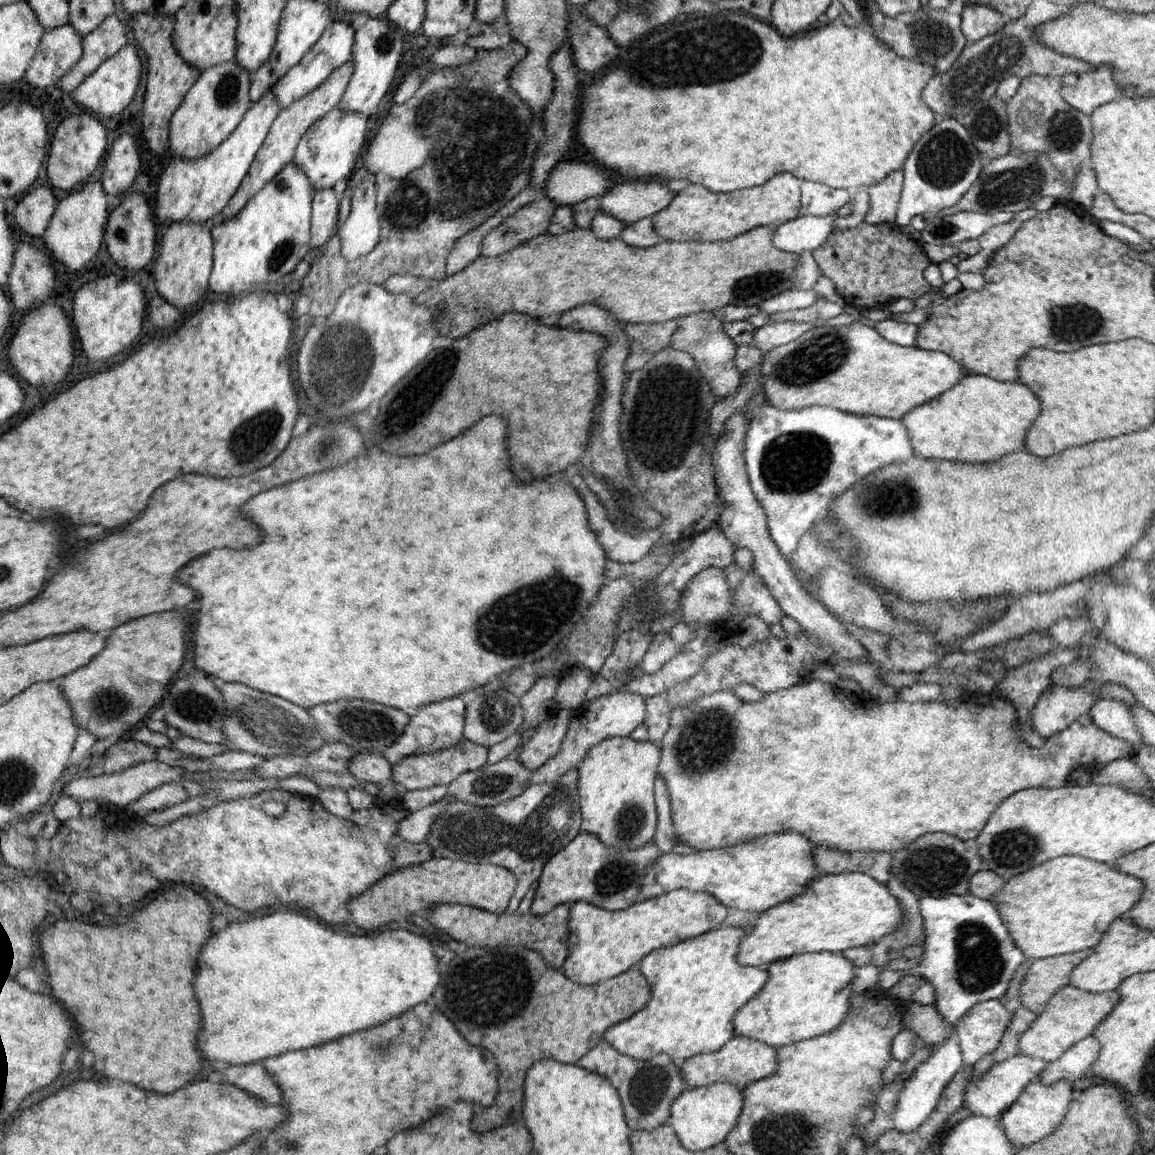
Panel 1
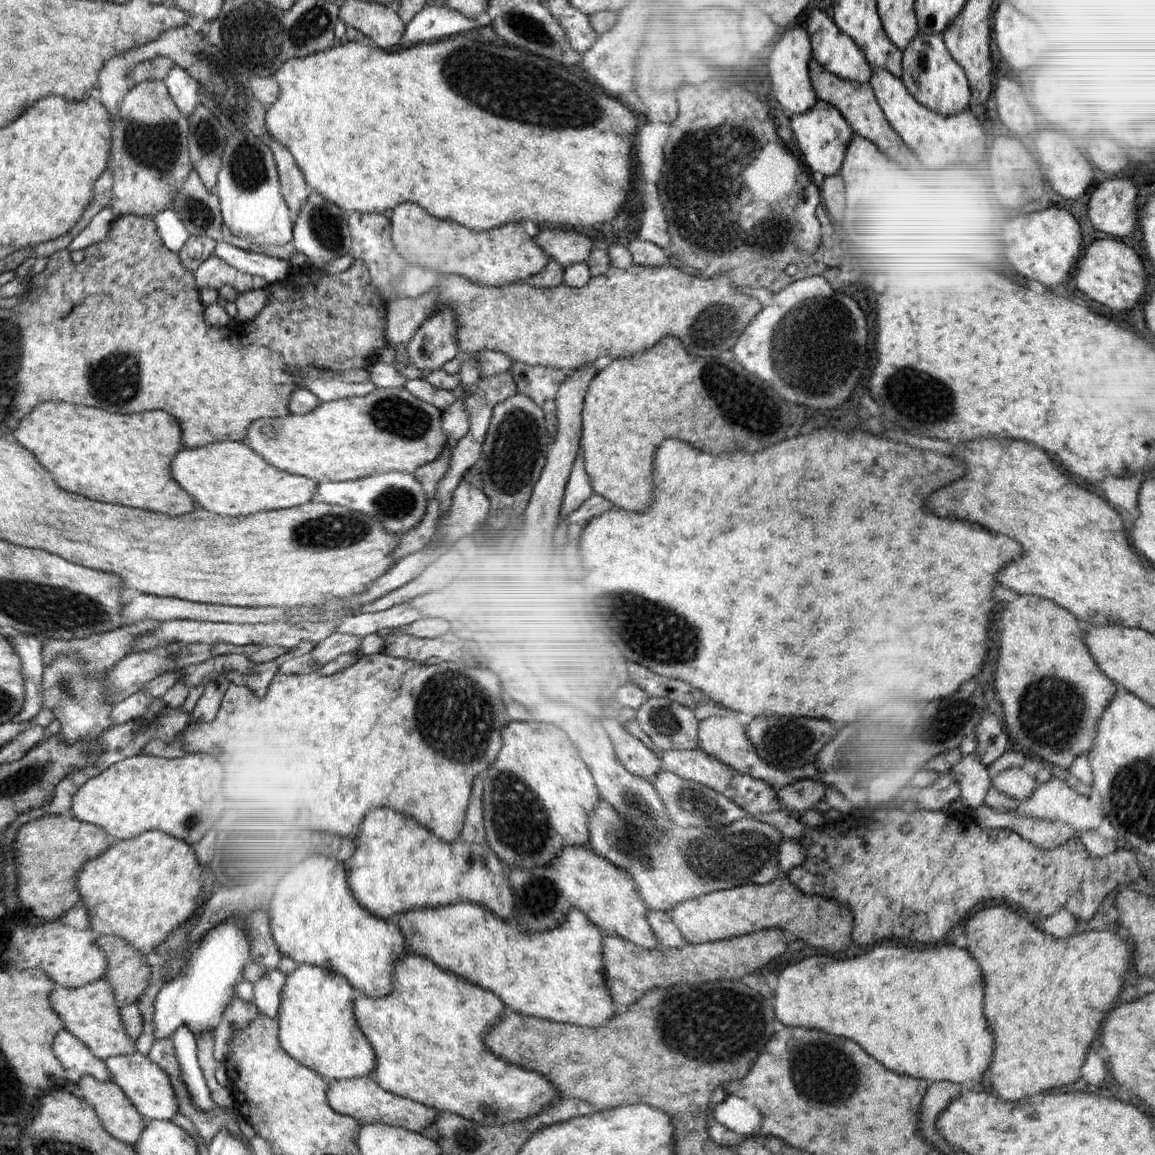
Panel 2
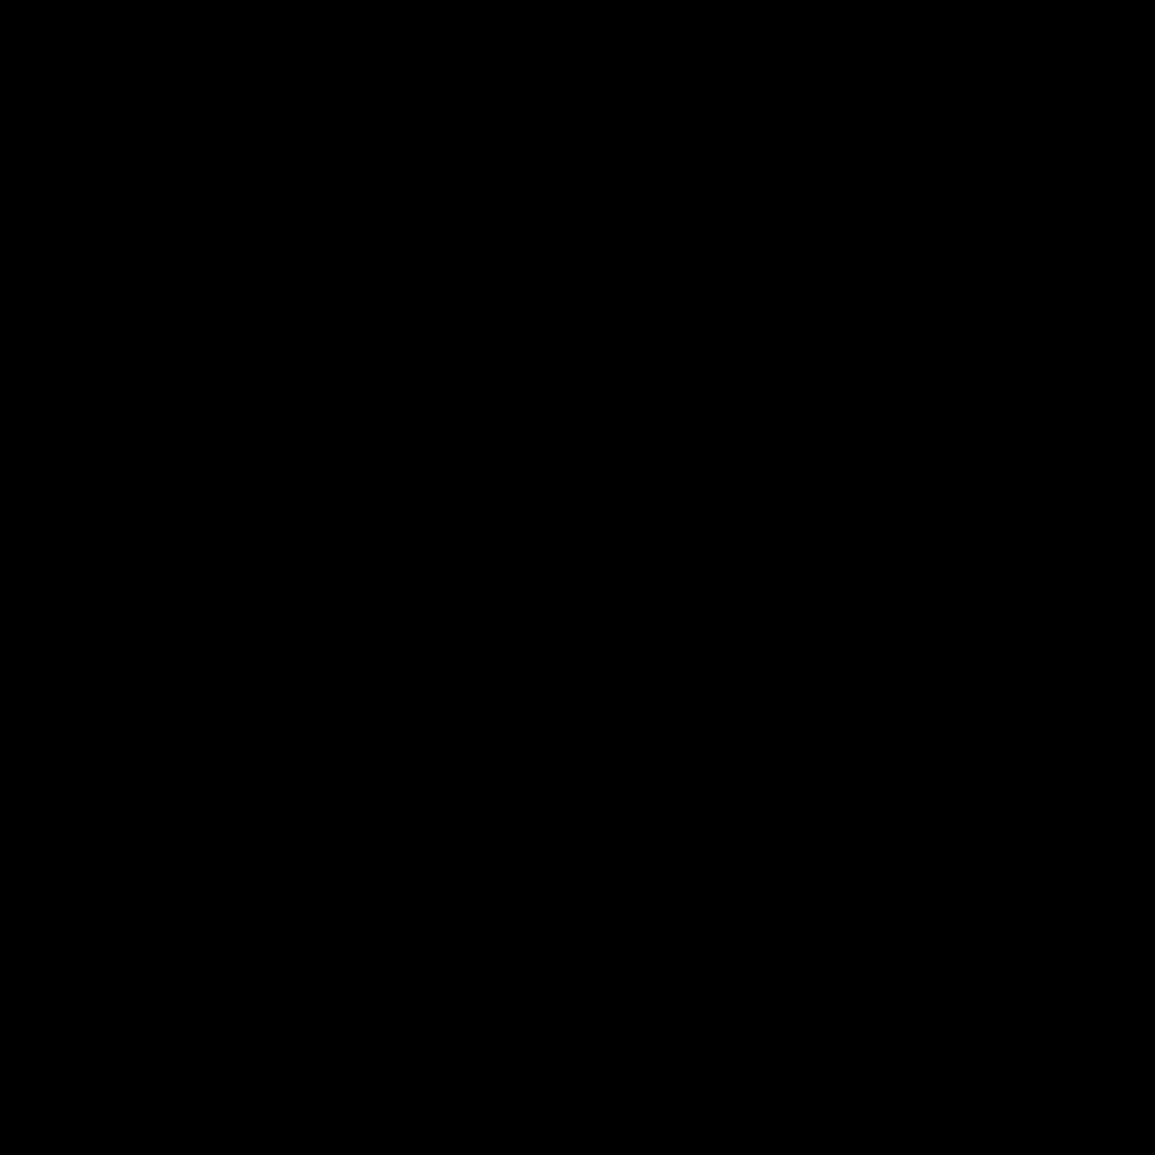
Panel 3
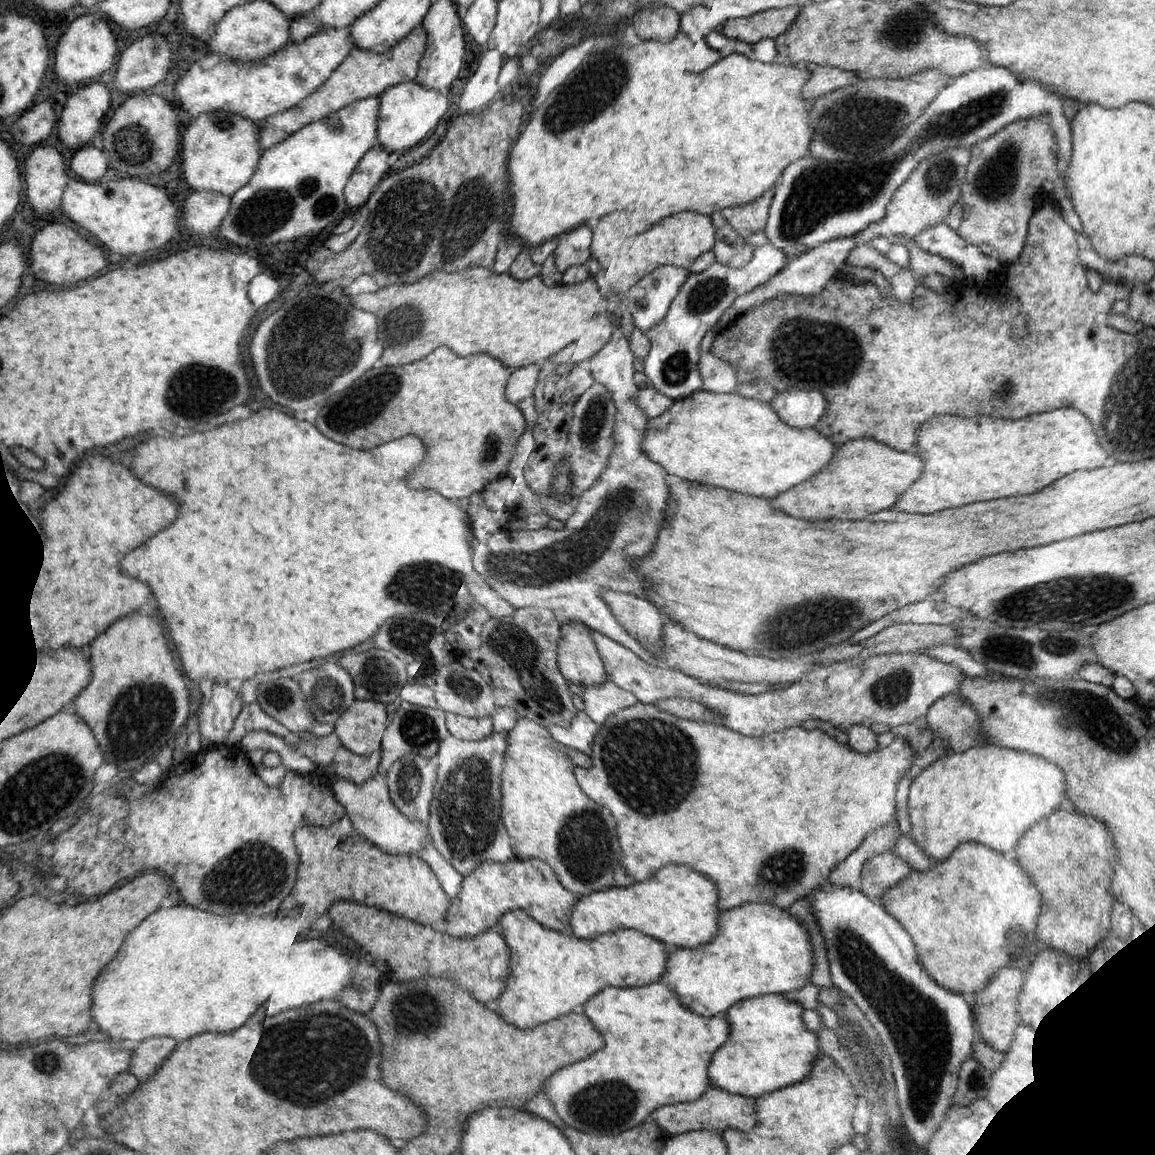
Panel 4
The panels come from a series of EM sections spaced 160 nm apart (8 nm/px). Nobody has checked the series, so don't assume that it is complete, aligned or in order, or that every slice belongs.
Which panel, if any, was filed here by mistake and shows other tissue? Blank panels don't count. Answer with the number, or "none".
none

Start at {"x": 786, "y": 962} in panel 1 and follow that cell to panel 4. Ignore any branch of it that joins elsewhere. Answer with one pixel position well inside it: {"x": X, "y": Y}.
{"x": 768, "y": 1046}

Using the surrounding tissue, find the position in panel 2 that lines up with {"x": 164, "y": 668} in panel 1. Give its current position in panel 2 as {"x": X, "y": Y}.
{"x": 998, "y": 660}

